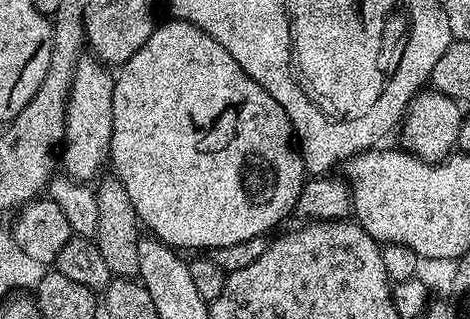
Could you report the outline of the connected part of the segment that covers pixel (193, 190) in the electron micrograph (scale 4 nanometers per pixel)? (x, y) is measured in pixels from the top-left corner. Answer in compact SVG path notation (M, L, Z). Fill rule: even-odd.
M167 19L164 25L163 22L156 24L153 35L145 39L145 47L141 47L141 51L137 51L137 55L130 57L118 70L113 87L113 139L109 165L110 168L115 168L114 176L125 187L146 232L179 251L206 251L217 247L229 247L229 243L245 243L245 239L270 234L270 229L287 212L290 214L294 210L305 180L303 159L299 156L289 119L285 111L281 111L281 103L277 103L277 99L273 99L273 95L269 95L269 91L265 91L261 83L245 75L241 63L237 63L237 59L233 59L233 55L229 55L229 51L225 51L225 47L217 43L217 39L205 35L201 27L178 19Z

